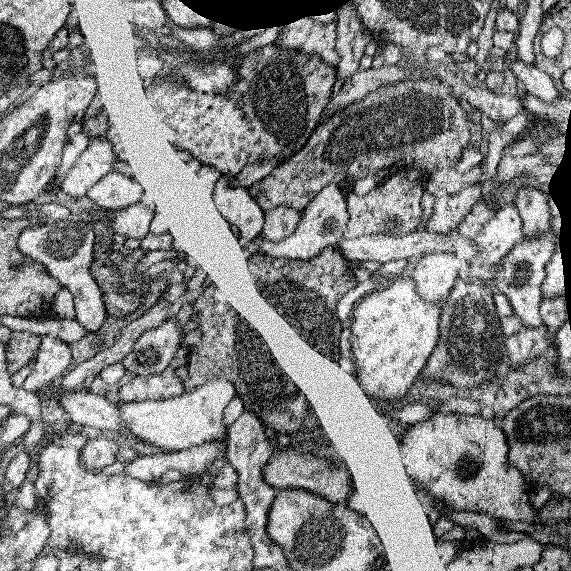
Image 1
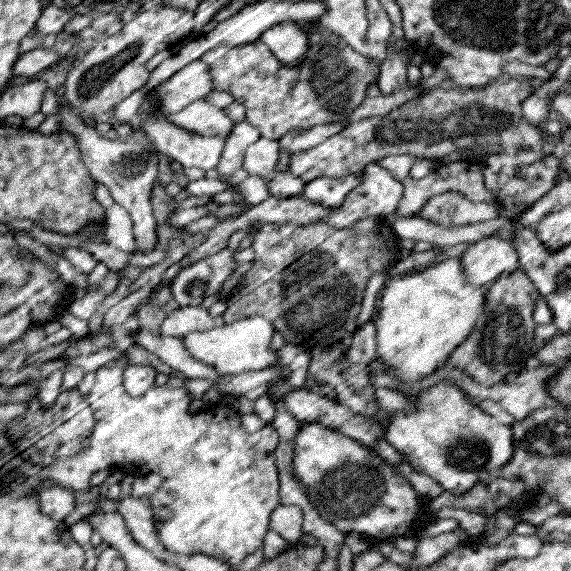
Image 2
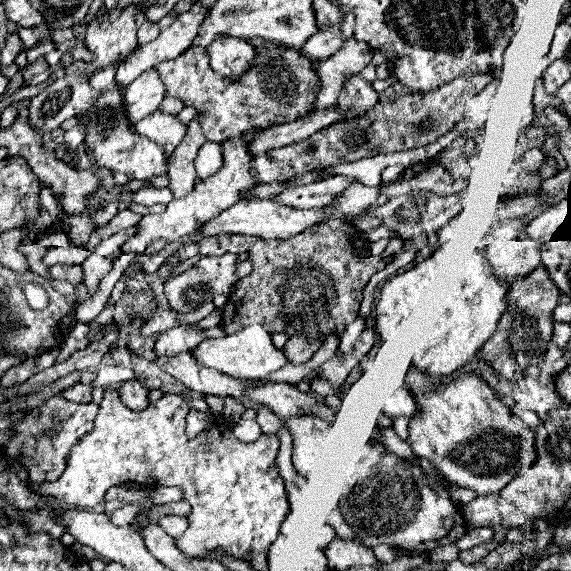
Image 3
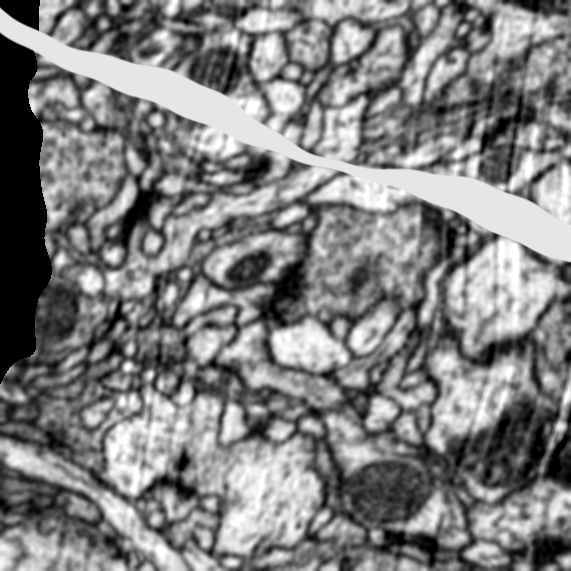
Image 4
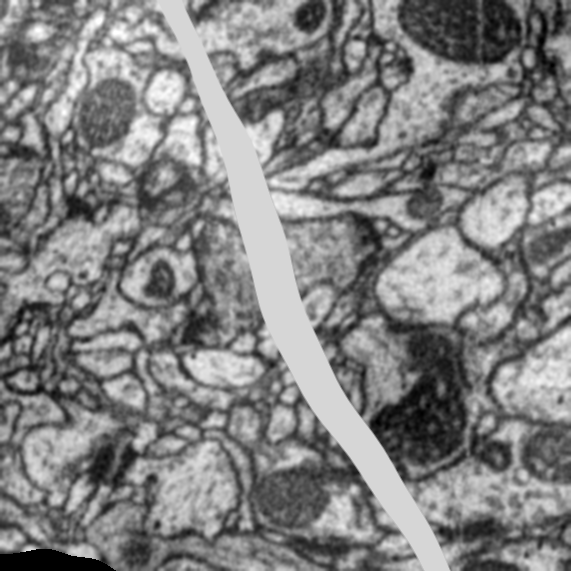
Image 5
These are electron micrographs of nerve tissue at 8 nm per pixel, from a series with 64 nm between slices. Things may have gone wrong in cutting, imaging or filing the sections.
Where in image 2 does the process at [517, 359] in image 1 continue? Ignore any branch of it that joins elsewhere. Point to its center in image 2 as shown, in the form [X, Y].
[563, 347]

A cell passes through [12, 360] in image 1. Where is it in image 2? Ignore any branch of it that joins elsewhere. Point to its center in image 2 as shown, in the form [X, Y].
[79, 257]

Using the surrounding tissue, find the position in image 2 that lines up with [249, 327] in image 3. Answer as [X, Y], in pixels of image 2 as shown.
[255, 320]

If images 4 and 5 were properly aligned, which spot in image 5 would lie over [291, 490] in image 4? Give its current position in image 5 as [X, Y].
[206, 488]

